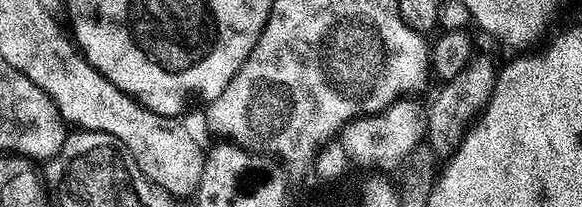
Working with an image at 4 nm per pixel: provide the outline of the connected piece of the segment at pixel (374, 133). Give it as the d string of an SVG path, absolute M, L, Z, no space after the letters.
M404 97L383 111L378 111L376 115L364 115L348 121L337 136L338 142L343 144L348 160L352 164L360 163L363 167L369 167L367 169L391 169L389 167L395 166L398 168L406 161L417 144L424 142L427 133L427 113L424 104L419 104L415 99L418 98Z

